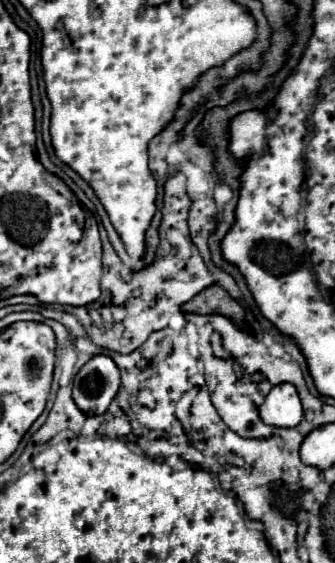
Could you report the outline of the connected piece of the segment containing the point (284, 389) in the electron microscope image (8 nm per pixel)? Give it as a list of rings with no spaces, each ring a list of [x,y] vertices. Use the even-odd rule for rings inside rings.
[[[290,383],[276,385],[260,405],[260,417],[266,425],[296,427],[302,421],[302,403],[296,387]]]

